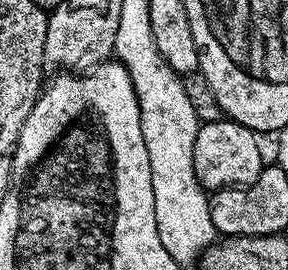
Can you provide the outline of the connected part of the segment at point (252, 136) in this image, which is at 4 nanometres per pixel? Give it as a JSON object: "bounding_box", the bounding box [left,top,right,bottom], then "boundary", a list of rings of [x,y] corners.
{"bounding_box":[195,118,263,192],"boundary":[[[221,118],[214,123],[201,123],[195,137],[195,177],[206,192],[223,187],[248,187],[259,177],[263,166],[258,132],[247,129],[231,119]]]}

